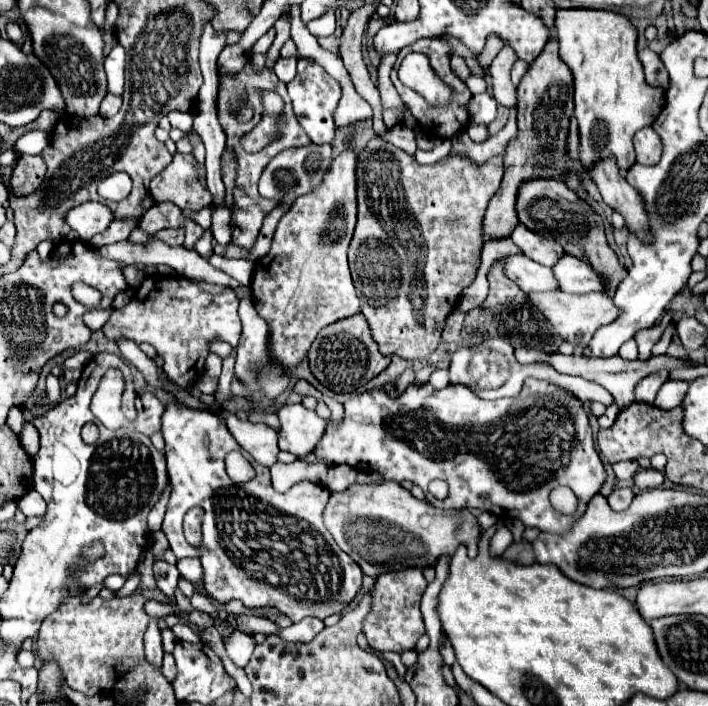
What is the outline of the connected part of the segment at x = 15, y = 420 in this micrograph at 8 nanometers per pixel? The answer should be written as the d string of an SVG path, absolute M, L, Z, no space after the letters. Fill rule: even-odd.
M12 408L10 410L10 414L8 414L8 426L10 426L10 430L20 438L20 434L22 434L22 428L24 428L24 424L26 424L26 418L24 418L24 414L22 414L22 410L20 408Z

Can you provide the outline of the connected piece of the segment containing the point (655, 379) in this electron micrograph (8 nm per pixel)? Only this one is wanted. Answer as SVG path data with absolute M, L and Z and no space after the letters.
M662 370L657 374L660 376L646 376L646 378L642 378L638 382L638 386L636 386L636 400L652 404L654 398L656 398L656 388L660 388L669 379L669 374L668 370Z

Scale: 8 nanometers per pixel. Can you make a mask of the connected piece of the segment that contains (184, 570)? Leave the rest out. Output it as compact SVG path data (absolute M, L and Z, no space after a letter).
M183 558L177 561L177 568L182 577L194 586L203 585L203 570L198 558Z

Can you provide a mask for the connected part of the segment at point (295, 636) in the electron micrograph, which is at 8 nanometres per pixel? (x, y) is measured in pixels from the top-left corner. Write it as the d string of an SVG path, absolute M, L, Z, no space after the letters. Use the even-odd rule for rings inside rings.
M304 618L298 624L292 624L290 628L284 628L278 632L278 636L286 642L310 642L320 630L324 628L324 622L318 618Z

